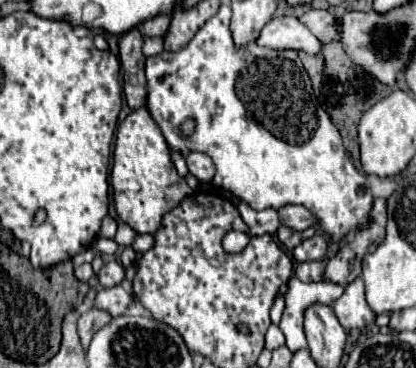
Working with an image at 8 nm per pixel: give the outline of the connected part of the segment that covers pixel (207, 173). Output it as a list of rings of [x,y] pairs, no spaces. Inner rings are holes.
[[[190,152],[186,156],[186,164],[188,164],[188,172],[192,176],[196,176],[200,182],[210,182],[214,176],[214,162],[208,154],[202,152]]]

